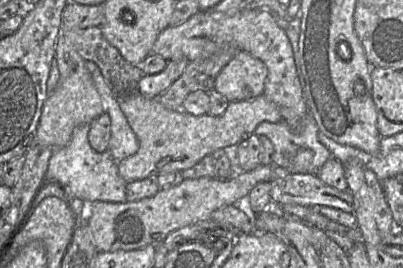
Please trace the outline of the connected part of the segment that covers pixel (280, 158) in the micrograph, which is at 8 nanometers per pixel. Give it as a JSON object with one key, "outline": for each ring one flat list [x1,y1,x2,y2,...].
{"outline":[[310,114,302,120,300,133,293,133,283,121,277,123,263,121,254,131,258,136,265,135,270,139,274,146,273,165,280,168,287,168,300,148,312,150,313,160,307,173,315,175,324,163,333,157,326,146,318,140,318,132,319,127]]}

